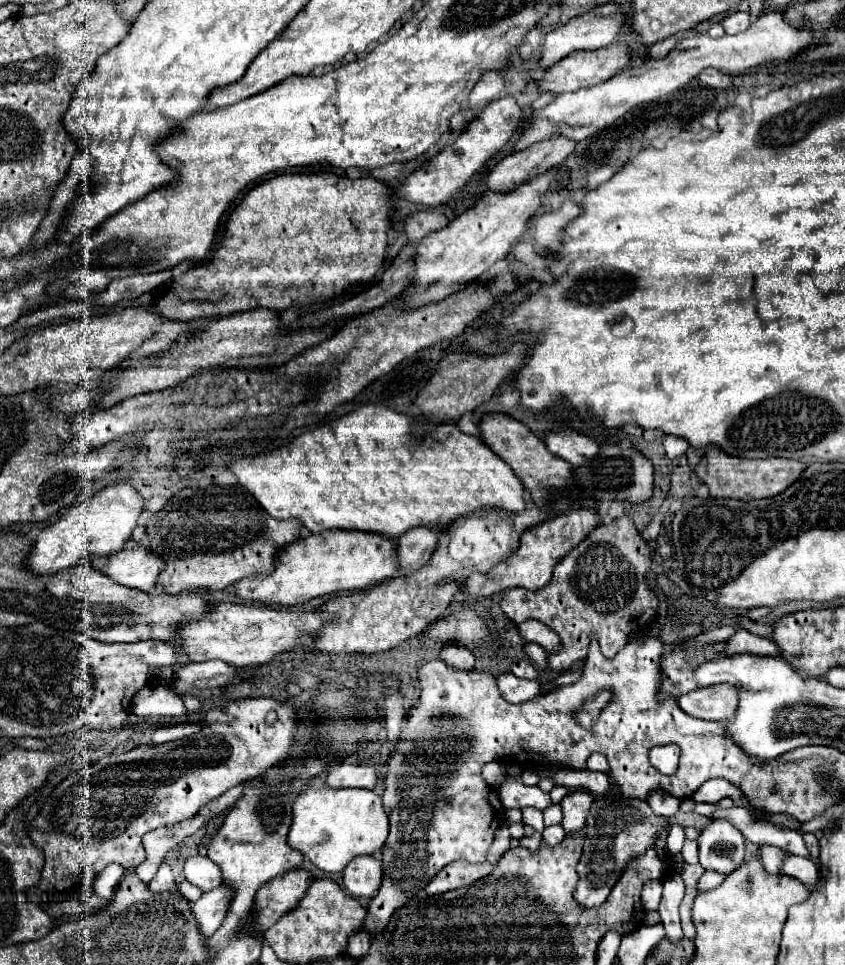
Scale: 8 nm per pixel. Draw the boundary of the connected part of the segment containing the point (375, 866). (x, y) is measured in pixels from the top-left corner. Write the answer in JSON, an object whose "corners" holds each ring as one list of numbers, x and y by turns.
{"corners":[[375,857,353,859,353,863,349,863,349,867,345,867,343,871,343,885,353,897,371,899,379,891,381,879,383,867,381,861]]}

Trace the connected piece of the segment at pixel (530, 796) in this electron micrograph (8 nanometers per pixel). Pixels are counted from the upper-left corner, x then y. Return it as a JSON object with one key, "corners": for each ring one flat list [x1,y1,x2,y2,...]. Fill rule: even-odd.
{"corners":[[519,765,507,767,507,781,503,783,503,787,499,787,499,797,503,799,505,809,535,807,535,809,543,811,553,803,549,793,543,793,539,787,529,787,521,781]]}

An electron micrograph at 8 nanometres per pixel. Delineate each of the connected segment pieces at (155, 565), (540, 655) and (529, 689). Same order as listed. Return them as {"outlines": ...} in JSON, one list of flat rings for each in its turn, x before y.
{"outlines":[[[127,541,125,547,115,555,93,557,91,565,123,587,153,593,157,589,155,579,161,573,163,559,153,555,143,543]],[[525,643,523,645,523,651,525,651,525,655,537,665,537,667,541,667,541,669,545,669,545,655,547,655,547,651,543,649,543,647,539,647,537,643]],[[513,673,499,675,497,687,499,687,501,697,509,703,523,703,523,701,529,701,529,699,539,695,539,683,537,681,519,679]]]}

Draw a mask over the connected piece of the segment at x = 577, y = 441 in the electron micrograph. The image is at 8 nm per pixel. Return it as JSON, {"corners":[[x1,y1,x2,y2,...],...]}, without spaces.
{"corners":[[553,431,545,439,547,449,575,467,587,465,599,453,599,445,575,431]]}

